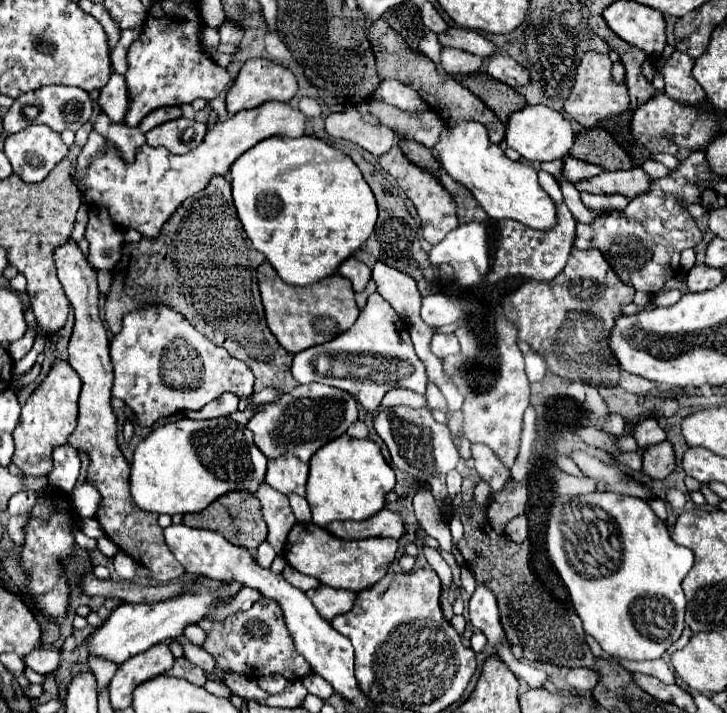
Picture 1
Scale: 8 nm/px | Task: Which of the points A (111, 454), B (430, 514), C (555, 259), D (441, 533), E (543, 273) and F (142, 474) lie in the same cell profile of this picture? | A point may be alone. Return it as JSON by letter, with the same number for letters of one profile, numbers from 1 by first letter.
{"A":1,"B":2,"C":3,"D":2,"E":3,"F":4}

